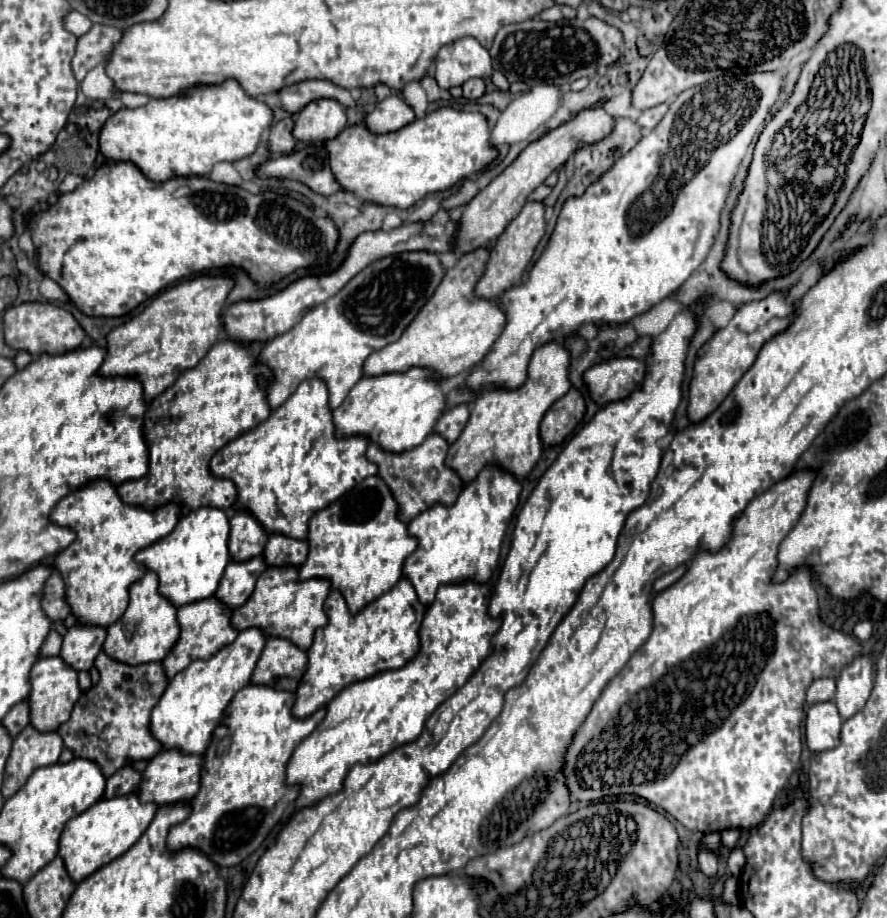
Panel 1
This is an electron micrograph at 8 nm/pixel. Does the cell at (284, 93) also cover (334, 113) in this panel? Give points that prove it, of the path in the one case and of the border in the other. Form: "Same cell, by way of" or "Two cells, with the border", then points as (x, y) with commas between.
Two cells, with the border (294, 116), (296, 116), (307, 104), (309, 104), (309, 102), (321, 98), (332, 98), (333, 100), (340, 102), (344, 107), (347, 108)

